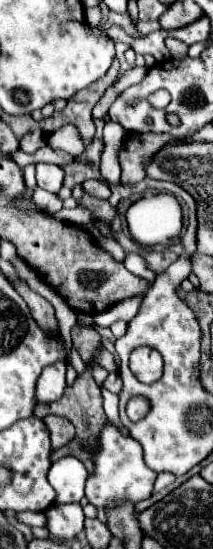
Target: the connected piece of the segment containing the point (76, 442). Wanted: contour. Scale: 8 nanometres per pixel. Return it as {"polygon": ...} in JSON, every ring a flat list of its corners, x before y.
{"polygon":[[87,367,87,373,77,377,75,385,73,387,67,387,65,391,65,397,61,397,59,401,53,401,53,403,39,403,37,409,35,409,35,415,37,413,55,413,55,415,61,415,65,419,69,419,73,425,75,425,75,439,71,443,67,443,67,447,61,447,57,451,53,451,51,455,51,461,57,460,59,457,65,457,65,455,73,455,77,459,81,459,87,467,89,473,93,473,93,453,99,449,99,435,103,431,103,427,107,425,107,417,103,413,103,405,101,405,103,397,101,397,101,389,99,385,93,381,91,373,89,373,89,367]]}

